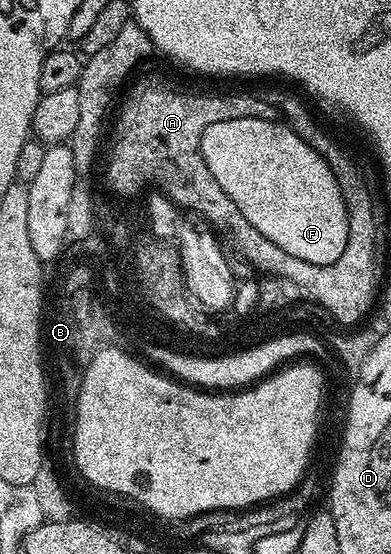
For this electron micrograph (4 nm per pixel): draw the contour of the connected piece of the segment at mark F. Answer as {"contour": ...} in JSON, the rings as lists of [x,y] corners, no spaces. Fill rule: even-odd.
{"contour":[[[248,113],[234,122],[209,125],[209,129],[201,133],[203,160],[217,185],[237,205],[245,221],[249,221],[257,233],[273,241],[273,245],[285,249],[285,253],[301,257],[301,261],[309,261],[315,267],[329,266],[345,252],[346,239],[349,238],[345,201],[342,200],[337,177],[328,170],[322,155],[286,122],[283,123],[258,119],[254,113]]]}

